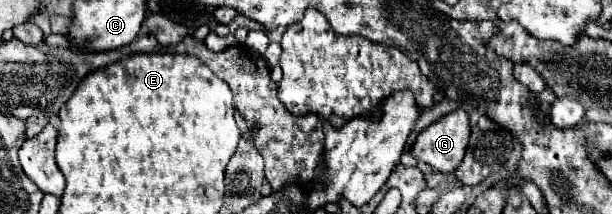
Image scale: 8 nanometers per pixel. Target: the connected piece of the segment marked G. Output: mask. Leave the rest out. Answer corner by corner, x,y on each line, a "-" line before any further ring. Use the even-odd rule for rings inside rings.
463,108
427,126
415,140
411,154
437,172
455,172
469,144
469,116

